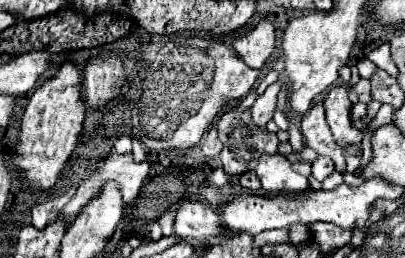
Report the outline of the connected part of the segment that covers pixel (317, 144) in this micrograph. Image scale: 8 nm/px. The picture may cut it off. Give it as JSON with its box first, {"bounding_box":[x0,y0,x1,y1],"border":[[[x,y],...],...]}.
{"bounding_box":[302,103,346,171],"border":[[[314,103],[302,117],[302,135],[306,139],[306,145],[312,147],[318,155],[330,157],[338,171],[346,169],[342,147],[336,145],[332,131],[328,131],[328,123],[324,117],[324,103]]]}

